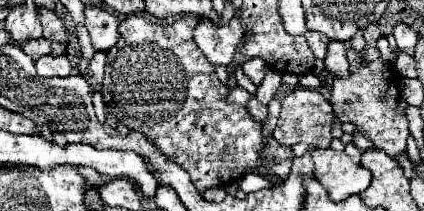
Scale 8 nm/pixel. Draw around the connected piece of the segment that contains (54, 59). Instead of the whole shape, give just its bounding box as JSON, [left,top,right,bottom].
[35,56,71,76]

